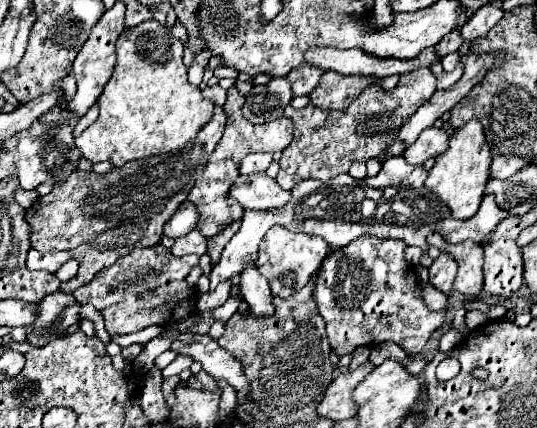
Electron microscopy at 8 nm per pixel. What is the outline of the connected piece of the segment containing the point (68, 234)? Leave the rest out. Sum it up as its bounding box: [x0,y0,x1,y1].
[26,106,226,292]

